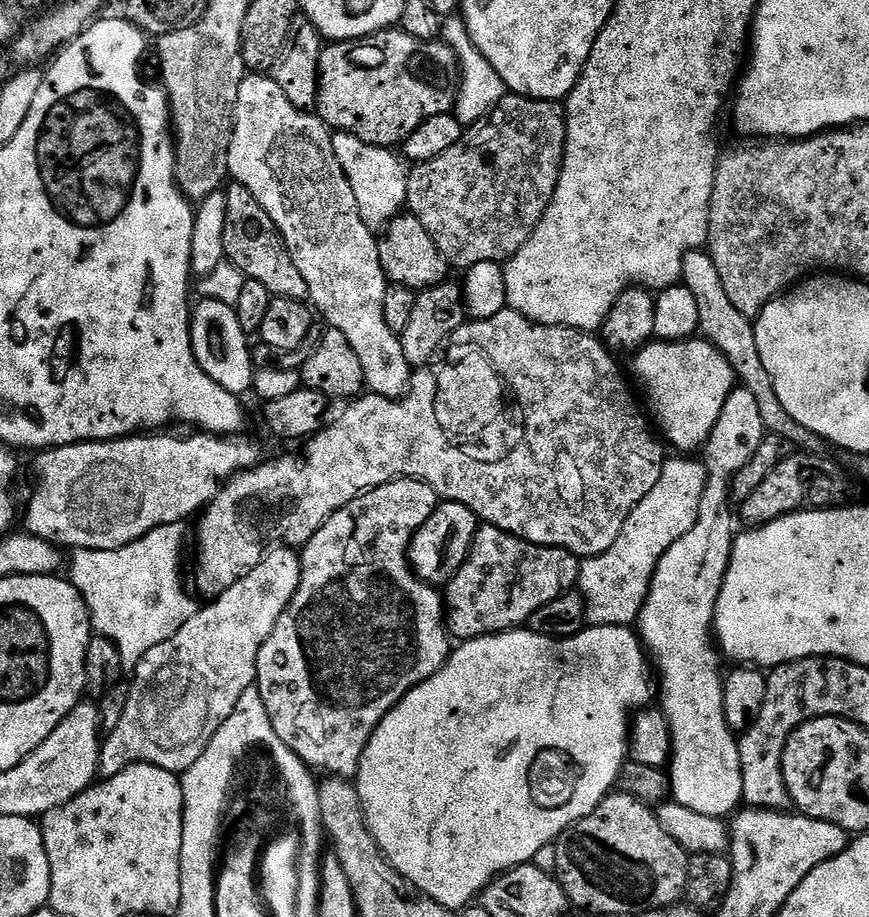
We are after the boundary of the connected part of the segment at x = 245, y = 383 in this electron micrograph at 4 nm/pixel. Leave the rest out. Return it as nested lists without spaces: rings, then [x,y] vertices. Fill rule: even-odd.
[[[201,299],[200,305],[193,307],[190,312],[192,322],[192,349],[202,370],[222,390],[230,390],[237,394],[247,393],[252,386],[254,365],[252,348],[248,340],[249,333],[242,330],[242,322],[238,322],[238,314],[233,305],[226,302],[214,302]]]

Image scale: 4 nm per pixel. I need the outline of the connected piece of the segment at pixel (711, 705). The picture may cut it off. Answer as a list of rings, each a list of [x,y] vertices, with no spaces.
[[[742,386],[733,387],[726,398],[726,406],[722,406],[722,414],[718,414],[718,422],[714,424],[714,430],[702,449],[702,459],[708,467],[709,478],[702,506],[698,506],[698,522],[694,522],[694,530],[690,530],[690,534],[682,534],[682,538],[678,538],[678,542],[674,542],[674,546],[670,546],[670,550],[662,554],[652,575],[648,597],[642,606],[638,621],[638,635],[658,673],[658,704],[672,731],[671,797],[698,814],[721,818],[731,817],[741,807],[744,791],[740,741],[737,733],[733,732],[732,727],[726,722],[724,709],[726,676],[723,671],[720,673],[722,656],[714,639],[716,603],[722,590],[722,582],[726,578],[726,570],[730,566],[732,544],[738,535],[738,516],[731,497],[732,480],[738,474],[738,470],[742,470],[742,466],[746,466],[746,462],[754,458],[765,435],[762,413],[758,410],[758,401],[754,394],[750,394],[750,390]]]

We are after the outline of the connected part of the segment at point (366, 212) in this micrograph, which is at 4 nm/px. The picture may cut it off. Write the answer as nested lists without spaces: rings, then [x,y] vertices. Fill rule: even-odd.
[[[333,131],[332,145],[350,182],[350,190],[354,190],[354,202],[358,202],[362,222],[366,222],[366,226],[374,234],[383,233],[389,222],[405,211],[408,203],[409,169],[405,161],[391,148],[379,148],[345,132]]]

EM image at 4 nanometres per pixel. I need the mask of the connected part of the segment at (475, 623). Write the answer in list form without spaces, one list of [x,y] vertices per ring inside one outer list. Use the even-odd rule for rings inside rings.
[[[484,524],[476,534],[466,562],[446,585],[449,633],[463,642],[523,629],[546,602],[554,602],[554,598],[577,587],[580,565],[578,557],[565,548],[532,544],[493,524]]]

